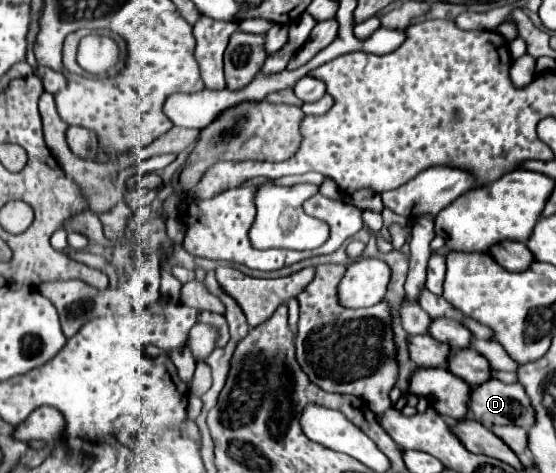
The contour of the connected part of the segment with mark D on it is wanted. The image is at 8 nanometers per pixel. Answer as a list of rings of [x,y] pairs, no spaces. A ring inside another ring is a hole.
[[[492,379],[472,389],[470,417],[488,429],[496,425],[518,425],[530,429],[536,421],[536,411],[520,383],[506,385]]]

